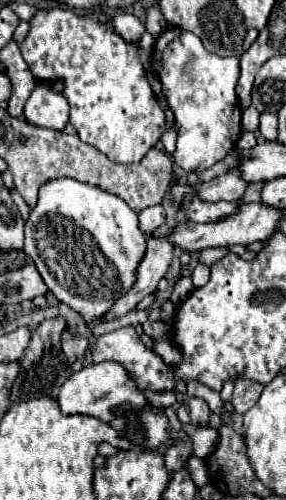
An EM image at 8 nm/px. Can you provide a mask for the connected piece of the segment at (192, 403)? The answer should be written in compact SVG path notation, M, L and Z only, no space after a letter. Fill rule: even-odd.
M177 392L175 398L177 398L179 404L185 404L189 408L189 414L191 414L191 422L193 424L207 426L207 420L209 420L211 410L209 410L209 406L207 406L207 402L203 398L191 398L191 396L181 394L181 392Z

